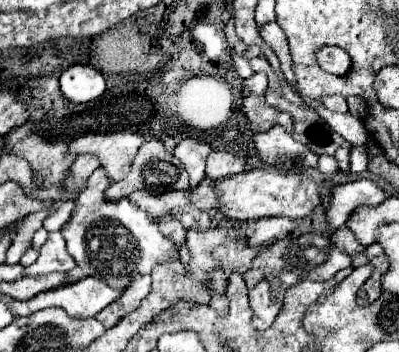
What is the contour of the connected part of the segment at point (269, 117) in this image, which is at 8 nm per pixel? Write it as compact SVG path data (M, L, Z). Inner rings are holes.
M248 94L242 102L242 110L250 120L252 132L266 132L270 130L274 124L278 124L278 116L280 110L270 108L264 102L264 96L256 96L256 94Z

